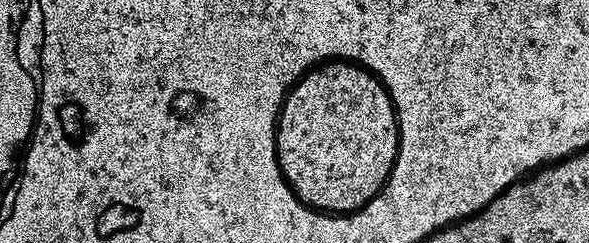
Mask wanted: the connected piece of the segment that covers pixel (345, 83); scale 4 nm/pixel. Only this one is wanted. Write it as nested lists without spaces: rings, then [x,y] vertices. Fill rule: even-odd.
[[[328,67],[328,69],[322,69],[310,77],[306,77],[302,81],[302,85],[288,97],[282,97],[280,103],[276,109],[276,147],[281,153],[278,158],[280,163],[280,171],[282,171],[282,177],[284,181],[288,181],[288,185],[294,185],[296,191],[308,201],[308,203],[314,203],[318,207],[328,207],[332,211],[358,211],[360,207],[364,207],[364,203],[368,203],[368,199],[376,193],[376,187],[378,183],[384,181],[388,169],[390,169],[390,163],[392,163],[392,155],[395,153],[394,145],[396,145],[396,131],[394,131],[394,117],[392,117],[392,109],[390,109],[390,103],[386,99],[386,95],[382,93],[382,89],[378,87],[376,81],[372,81],[368,75],[356,71],[356,69],[350,69],[350,67]],[[326,125],[330,129],[338,129],[339,137],[338,141],[334,141],[330,145],[330,150],[326,153]]]

